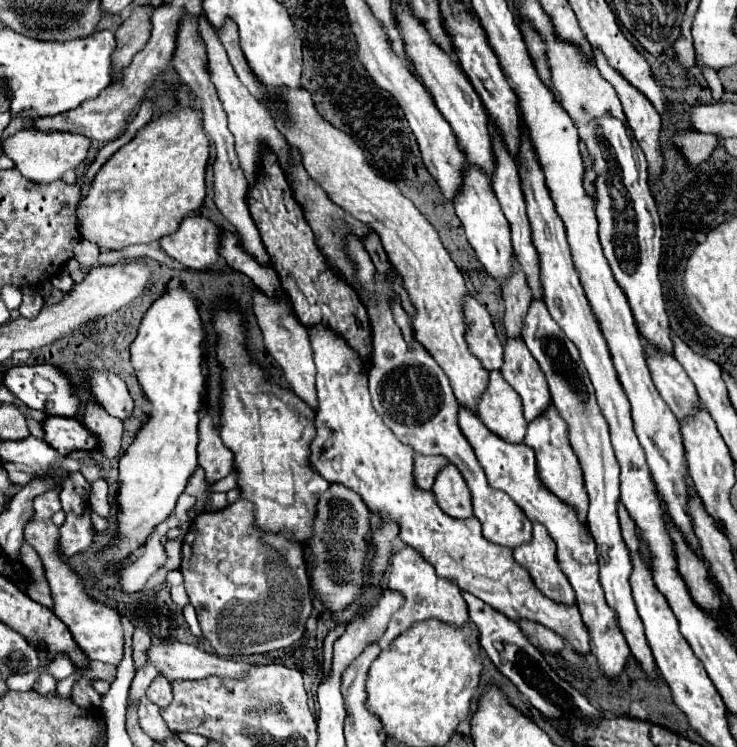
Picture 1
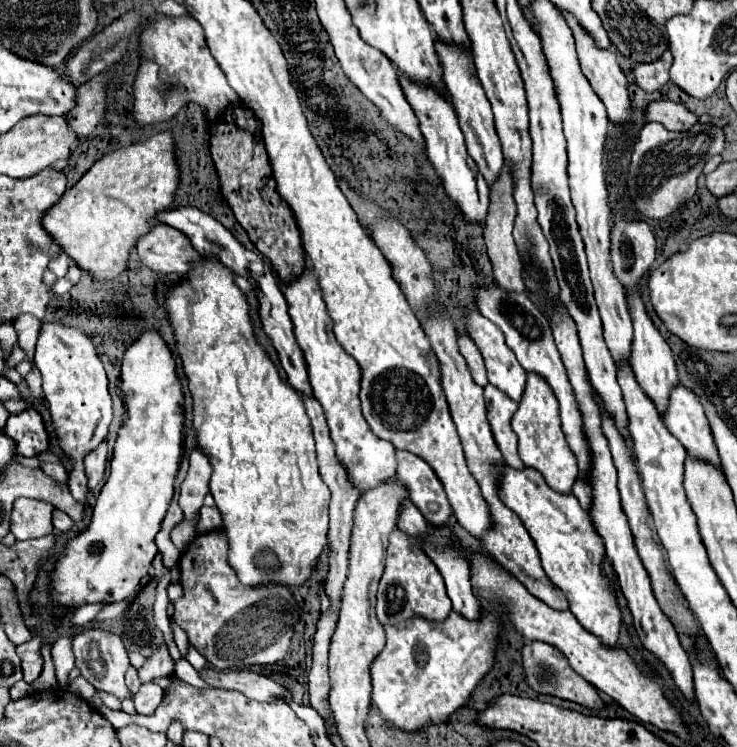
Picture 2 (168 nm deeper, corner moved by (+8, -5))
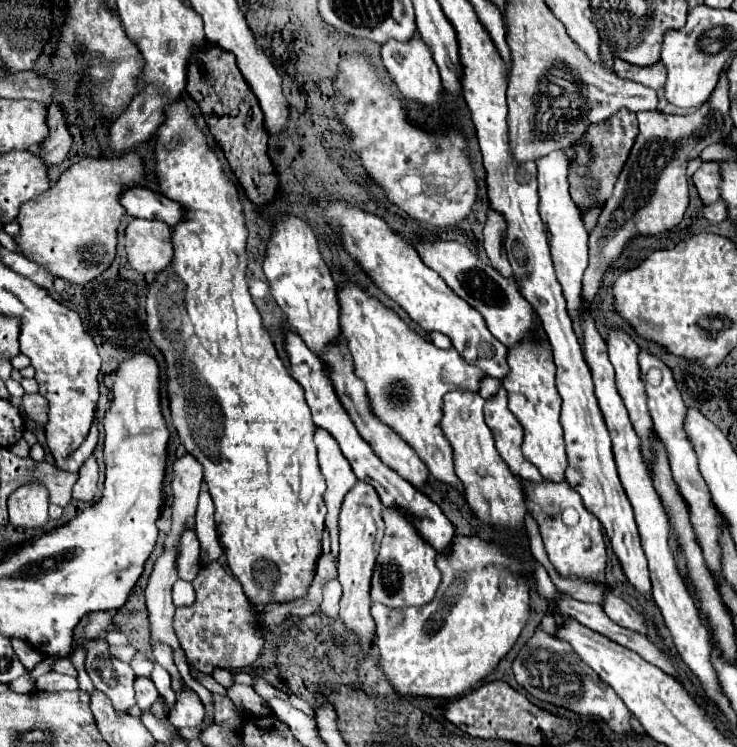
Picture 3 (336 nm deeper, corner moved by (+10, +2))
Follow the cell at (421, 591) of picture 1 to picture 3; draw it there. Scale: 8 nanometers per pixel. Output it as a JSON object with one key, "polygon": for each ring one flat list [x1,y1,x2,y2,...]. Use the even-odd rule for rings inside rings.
{"polygon":[[386,507,384,509,386,531,380,543,380,551,376,557,376,569,370,581,370,597,372,601,384,603,388,607,422,607,432,601,436,587,440,585,440,571,436,567,436,549,422,541,416,533,412,521,404,511]]}

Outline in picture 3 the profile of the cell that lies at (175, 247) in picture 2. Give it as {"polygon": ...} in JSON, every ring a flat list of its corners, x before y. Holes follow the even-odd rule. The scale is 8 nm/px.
{"polygon":[[132,219,126,227,126,257,138,273,160,273,172,261,172,229,162,221]]}

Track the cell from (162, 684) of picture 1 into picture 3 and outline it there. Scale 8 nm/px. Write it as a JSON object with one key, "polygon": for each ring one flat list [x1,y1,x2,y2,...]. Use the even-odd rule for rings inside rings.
{"polygon":[[136,677,134,681,134,691,136,691,136,703,140,709,150,709,150,705,158,699,158,691,148,677]]}

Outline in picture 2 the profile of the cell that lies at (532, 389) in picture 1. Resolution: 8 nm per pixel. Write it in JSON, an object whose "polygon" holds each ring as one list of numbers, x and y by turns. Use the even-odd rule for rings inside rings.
{"polygon":[[470,312,468,314,468,334,480,348,488,380,504,394,508,394,514,402,520,402,522,392,526,390,526,370,514,360,514,352,506,348,502,332,482,314]]}

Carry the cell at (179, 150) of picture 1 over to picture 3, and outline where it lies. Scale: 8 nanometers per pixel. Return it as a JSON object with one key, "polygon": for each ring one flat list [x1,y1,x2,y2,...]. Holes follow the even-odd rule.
{"polygon":[[126,153,116,159,82,159,70,169,62,173,62,177,44,193,36,195,28,203,20,207,18,223,20,233,14,237,18,251,44,267,52,277,60,277,72,285,84,285,98,277,102,271,110,267,114,261,114,249,116,249,116,229,120,225,122,215,126,213,120,205,120,191,128,185,138,185,144,177,144,165,142,159,136,153]]}

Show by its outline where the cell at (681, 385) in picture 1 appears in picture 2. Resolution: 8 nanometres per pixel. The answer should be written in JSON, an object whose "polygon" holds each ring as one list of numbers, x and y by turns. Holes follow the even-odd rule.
{"polygon":[[678,384,678,388,674,388,674,392,670,394,670,404,666,406,662,418,666,428,682,442,682,446,694,458,720,466,720,456,714,446,704,408,694,392,688,392,686,386]]}

